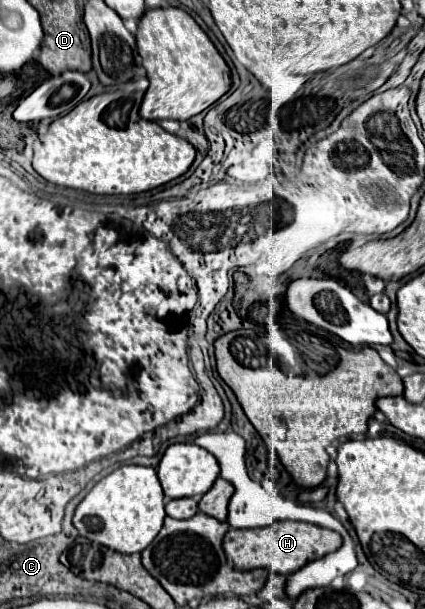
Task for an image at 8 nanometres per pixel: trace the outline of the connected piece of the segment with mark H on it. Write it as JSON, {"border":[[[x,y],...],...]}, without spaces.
{"border":[[[278,521],[270,527],[252,527],[252,529],[230,529],[224,535],[224,551],[232,559],[234,567],[240,571],[266,567],[270,571],[290,575],[302,569],[306,563],[332,553],[342,545],[342,537],[336,531],[296,521]]]}

